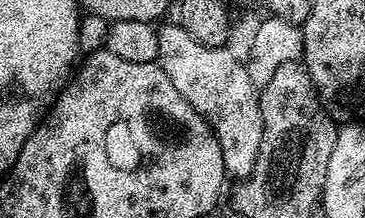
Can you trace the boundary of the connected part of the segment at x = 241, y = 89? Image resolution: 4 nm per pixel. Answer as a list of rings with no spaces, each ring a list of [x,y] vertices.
[[[180,23],[164,25],[157,29],[157,61],[161,70],[171,83],[175,83],[175,91],[179,91],[179,95],[183,95],[183,99],[213,126],[213,132],[225,150],[226,174],[233,179],[249,177],[263,139],[263,115],[259,89],[251,81],[246,62],[224,45],[202,45]]]

